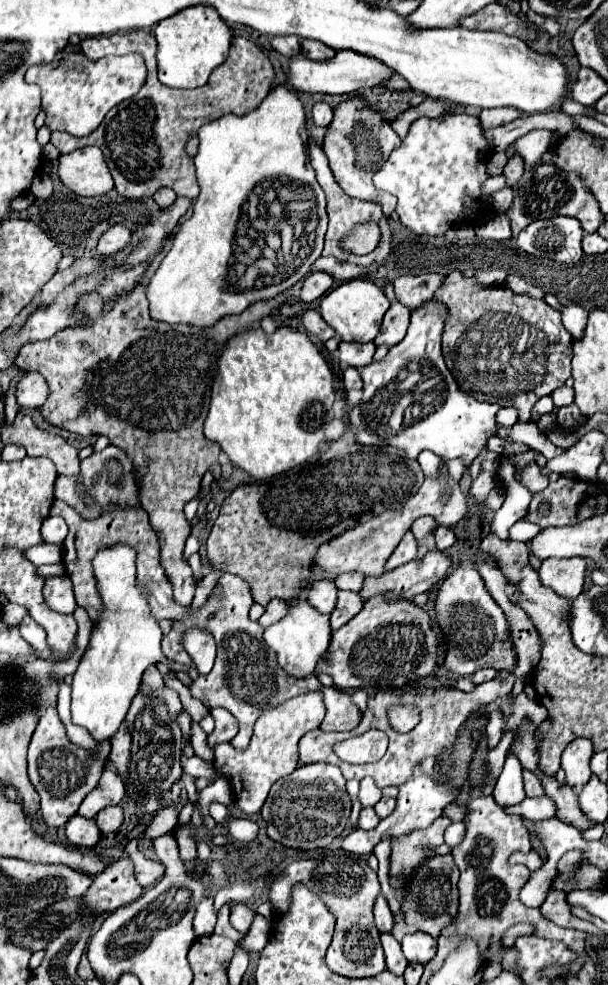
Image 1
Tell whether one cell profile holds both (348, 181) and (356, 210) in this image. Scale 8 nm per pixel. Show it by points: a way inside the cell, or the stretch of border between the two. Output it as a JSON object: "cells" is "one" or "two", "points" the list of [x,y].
{"cells":"two","points":[[322,147],[335,181],[346,195],[354,199],[378,203],[382,207],[385,217],[389,218]]}

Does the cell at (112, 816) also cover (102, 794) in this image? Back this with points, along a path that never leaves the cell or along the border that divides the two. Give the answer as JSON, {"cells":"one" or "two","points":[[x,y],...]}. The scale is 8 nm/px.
{"cells":"two","points":[[94,819],[97,816],[97,813],[101,811],[101,809],[106,809],[107,807],[115,805],[121,806]]}

